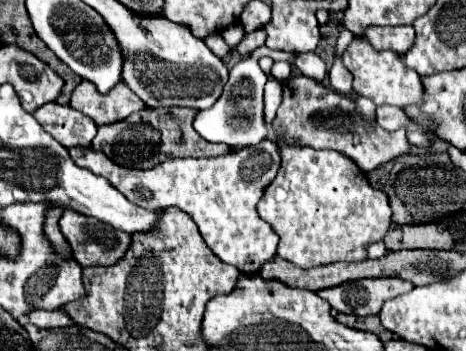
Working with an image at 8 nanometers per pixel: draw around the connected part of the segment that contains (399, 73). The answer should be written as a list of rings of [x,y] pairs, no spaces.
[[[356,38],[354,42],[350,42],[348,48],[342,52],[342,62],[354,76],[352,82],[354,92],[370,98],[376,106],[390,104],[404,108],[408,104],[420,102],[420,98],[424,96],[424,88],[420,86],[420,76],[416,74],[416,70],[404,66],[402,56],[392,50],[374,50],[366,38]]]

